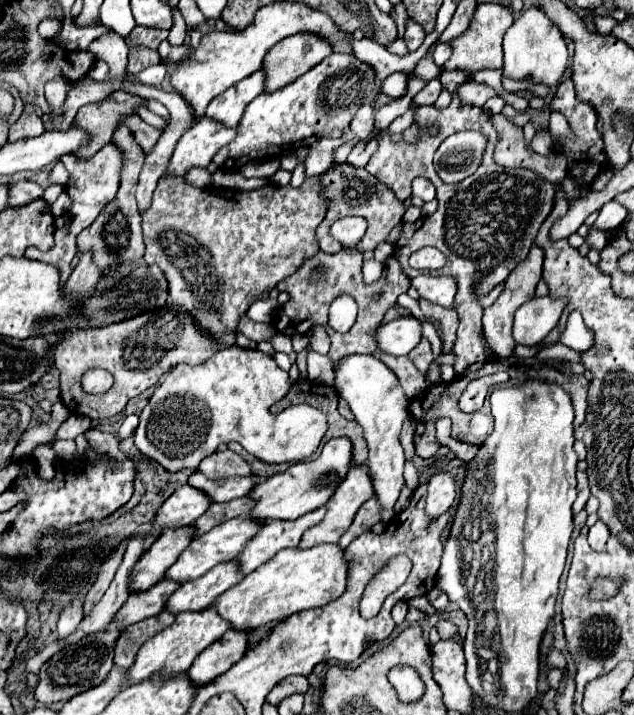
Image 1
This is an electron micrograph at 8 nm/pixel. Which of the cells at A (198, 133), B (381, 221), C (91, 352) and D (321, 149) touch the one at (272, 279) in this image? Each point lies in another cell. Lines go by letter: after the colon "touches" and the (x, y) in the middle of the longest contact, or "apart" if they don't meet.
A: touches (174, 177)
B: touches (325, 215)
C: touches (196, 323)
D: touches (312, 176)

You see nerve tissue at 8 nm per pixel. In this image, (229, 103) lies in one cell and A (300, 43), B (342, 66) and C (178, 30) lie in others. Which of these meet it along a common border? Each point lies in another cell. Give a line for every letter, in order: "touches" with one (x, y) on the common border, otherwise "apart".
A: touches (263, 79)
B: touches (245, 107)
C: apart

